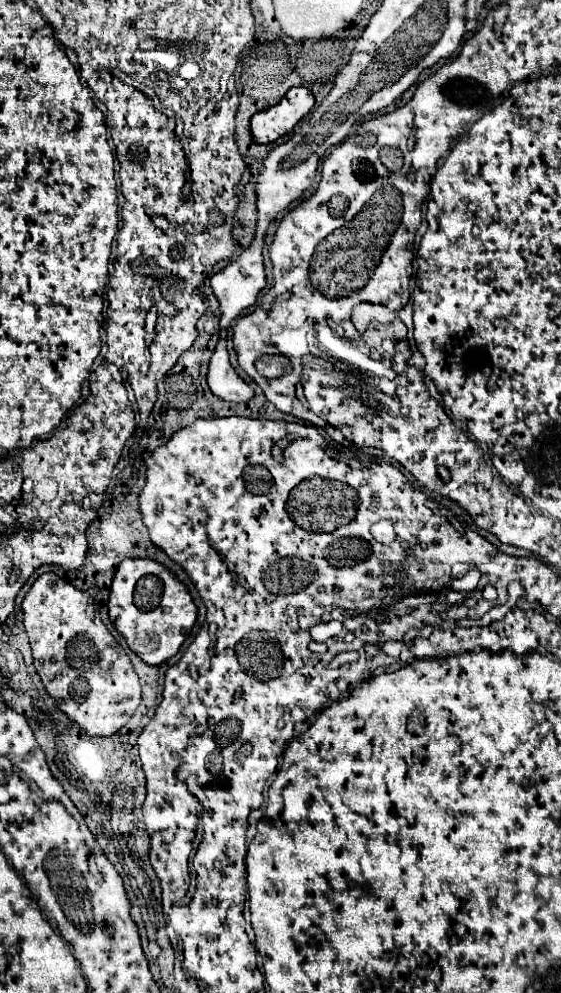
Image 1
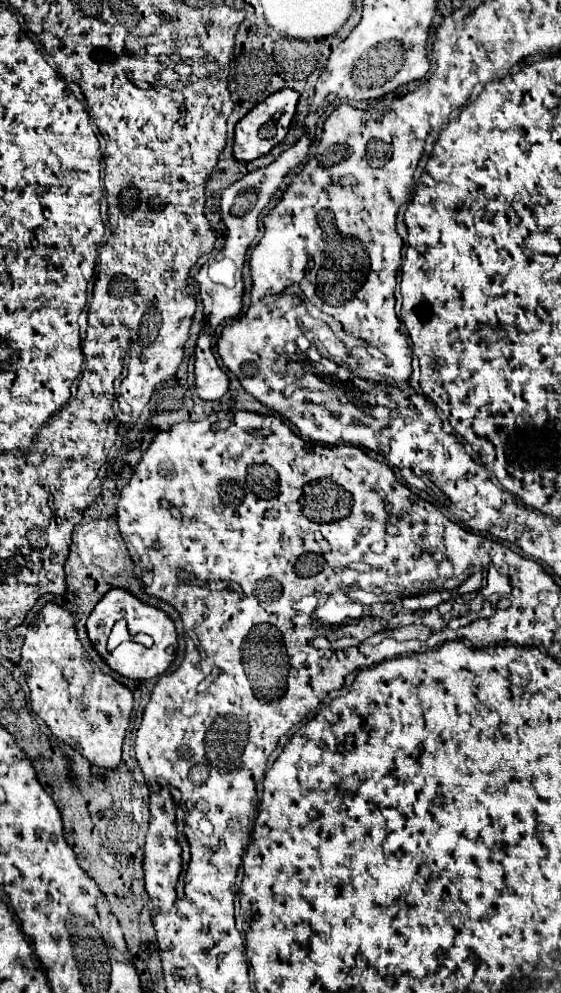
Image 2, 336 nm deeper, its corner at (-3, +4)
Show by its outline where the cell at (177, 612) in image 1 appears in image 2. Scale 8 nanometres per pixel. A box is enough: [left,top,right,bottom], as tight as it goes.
[86,589,178,679]

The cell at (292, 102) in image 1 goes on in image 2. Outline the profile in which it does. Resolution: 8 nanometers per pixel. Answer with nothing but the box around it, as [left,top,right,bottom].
[234,89,300,161]

